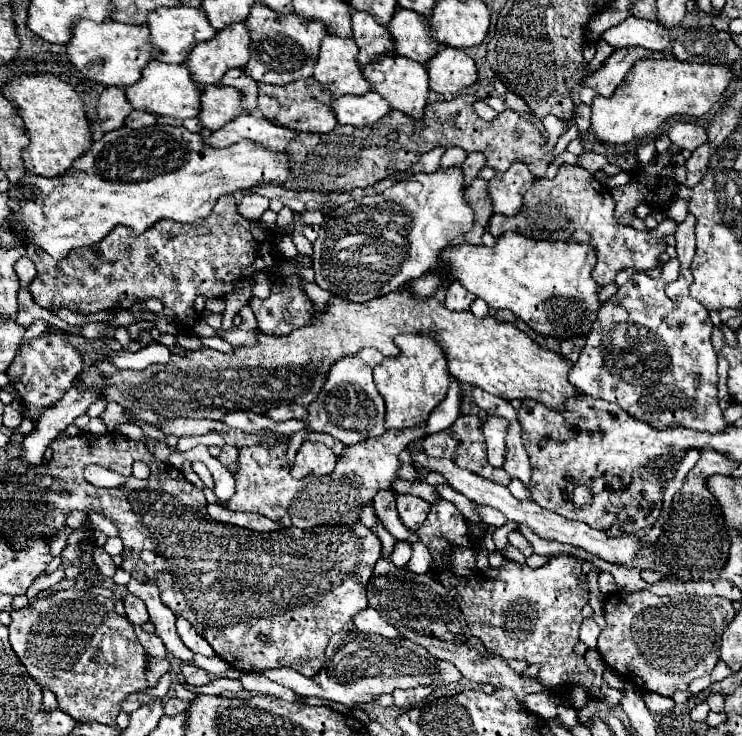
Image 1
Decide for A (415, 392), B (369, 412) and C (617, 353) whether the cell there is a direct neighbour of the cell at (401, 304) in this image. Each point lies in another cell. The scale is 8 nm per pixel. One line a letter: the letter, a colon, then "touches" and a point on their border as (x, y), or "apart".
A: touches (430, 338)
B: touches (320, 389)
C: touches (570, 381)

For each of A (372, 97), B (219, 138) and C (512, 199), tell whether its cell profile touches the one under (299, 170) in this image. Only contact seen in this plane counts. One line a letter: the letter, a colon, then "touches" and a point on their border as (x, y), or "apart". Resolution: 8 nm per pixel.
A: touches (367, 124)
B: touches (290, 141)
C: touches (516, 161)

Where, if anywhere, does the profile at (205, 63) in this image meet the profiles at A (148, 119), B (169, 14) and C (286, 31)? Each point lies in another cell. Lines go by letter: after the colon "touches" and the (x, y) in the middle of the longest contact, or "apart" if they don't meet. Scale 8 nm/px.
A: apart
B: touches (198, 43)
C: touches (249, 44)

